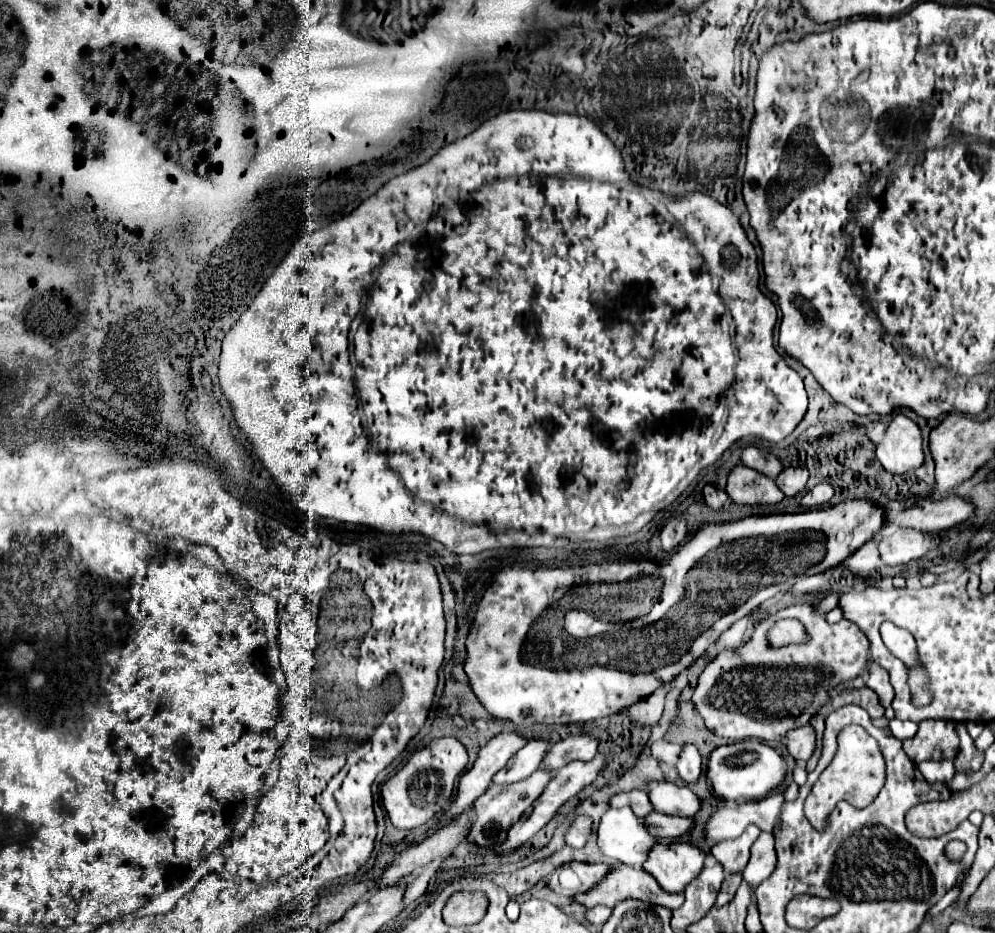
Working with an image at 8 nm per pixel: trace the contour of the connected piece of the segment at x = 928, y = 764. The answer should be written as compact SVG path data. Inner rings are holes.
M923 761L923 763L917 763L917 767L929 783L939 781L939 761Z

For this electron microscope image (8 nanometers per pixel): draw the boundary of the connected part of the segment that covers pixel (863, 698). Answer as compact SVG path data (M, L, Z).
M869 687L853 689L853 691L845 691L845 693L835 695L835 697L811 719L811 725L813 725L815 731L817 731L817 751L815 751L813 757L807 761L807 771L809 771L809 773L817 767L817 761L819 761L819 755L821 755L821 739L823 739L825 717L827 717L831 711L835 711L835 709L839 709L839 707L843 707L843 705L851 705L851 703L863 707L863 709L871 715L871 719L877 719L877 717L883 717L883 715L885 715L885 709L881 707L877 693L875 693L873 689L869 689Z

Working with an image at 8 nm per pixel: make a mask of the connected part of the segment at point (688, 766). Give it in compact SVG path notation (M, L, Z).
M683 745L681 757L677 761L677 771L685 783L695 783L703 775L703 759L693 745Z

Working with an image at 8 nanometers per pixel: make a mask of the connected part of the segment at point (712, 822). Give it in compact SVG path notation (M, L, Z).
M771 793L763 799L719 807L707 821L707 845L737 839L747 825L757 825L761 831L773 833L779 825L779 809L783 803L785 797L781 793Z

